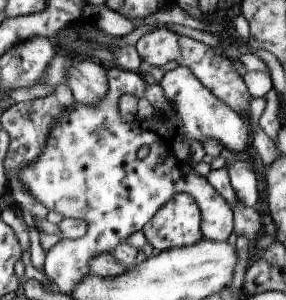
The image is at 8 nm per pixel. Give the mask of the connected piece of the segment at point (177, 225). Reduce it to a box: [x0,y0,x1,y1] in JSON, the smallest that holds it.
[142,193,205,252]

